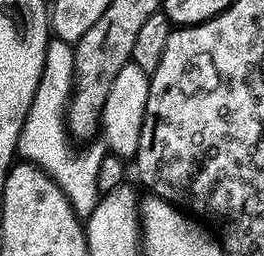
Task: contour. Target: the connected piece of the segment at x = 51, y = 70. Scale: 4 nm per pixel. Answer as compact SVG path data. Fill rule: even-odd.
M50 38L43 61L43 73L39 77L39 89L35 89L31 109L19 133L17 155L24 162L34 163L46 175L50 175L63 189L77 218L88 221L91 213L95 213L95 205L101 200L103 194L97 184L97 178L99 165L105 160L107 154L107 147L101 141L93 141L88 145L75 145L65 125L65 109L69 105L69 97L72 94L73 47L64 43L62 39Z

